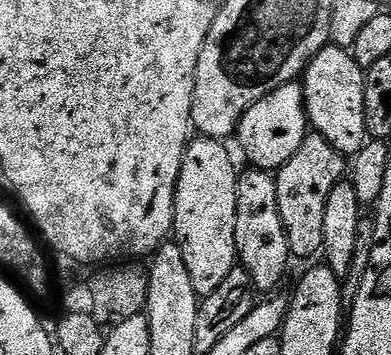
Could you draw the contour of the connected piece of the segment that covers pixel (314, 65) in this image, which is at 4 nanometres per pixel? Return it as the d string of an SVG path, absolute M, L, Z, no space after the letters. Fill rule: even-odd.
M330 42L317 51L303 73L305 114L312 131L325 136L347 158L356 156L369 136L367 110L363 102L365 69L355 62L352 51Z

